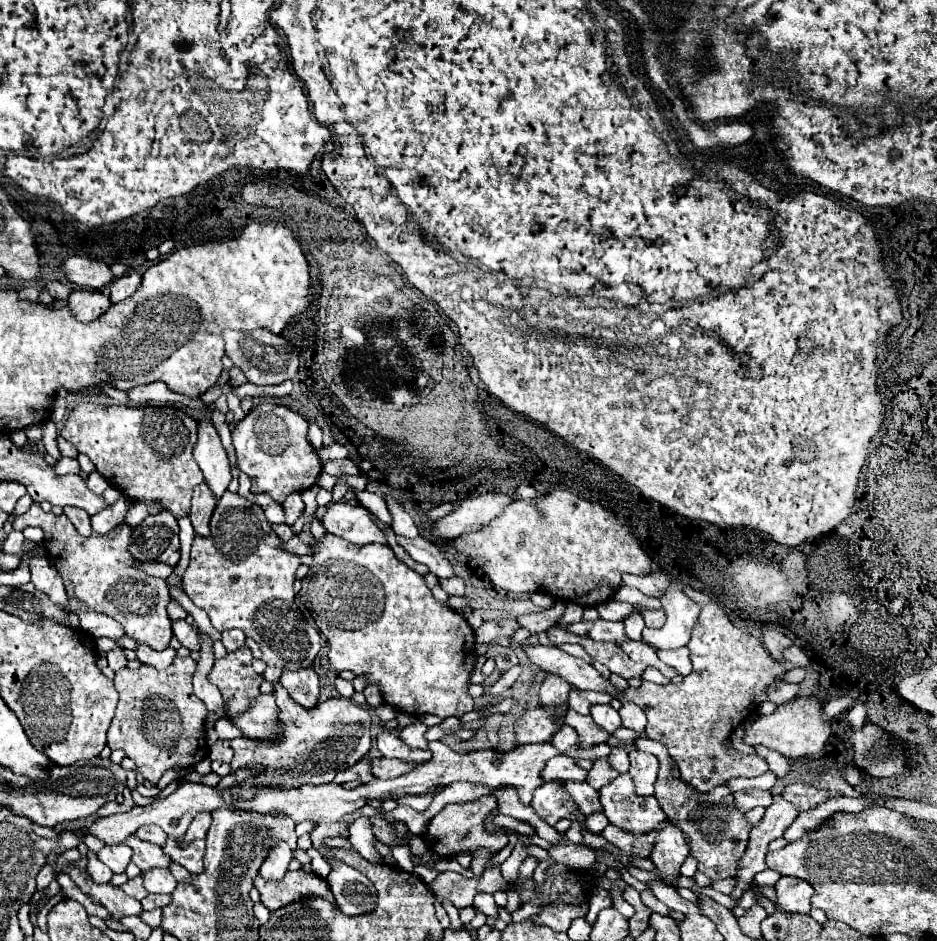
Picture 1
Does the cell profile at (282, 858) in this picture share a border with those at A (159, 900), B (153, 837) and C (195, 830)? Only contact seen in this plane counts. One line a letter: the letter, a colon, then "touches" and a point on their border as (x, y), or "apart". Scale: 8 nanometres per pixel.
A: apart
B: apart
C: apart

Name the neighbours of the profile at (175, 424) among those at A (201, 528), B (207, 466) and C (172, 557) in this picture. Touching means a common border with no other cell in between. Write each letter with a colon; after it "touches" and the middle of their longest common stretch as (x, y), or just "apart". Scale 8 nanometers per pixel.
A: touches (191, 496)
B: touches (194, 457)
C: touches (167, 509)

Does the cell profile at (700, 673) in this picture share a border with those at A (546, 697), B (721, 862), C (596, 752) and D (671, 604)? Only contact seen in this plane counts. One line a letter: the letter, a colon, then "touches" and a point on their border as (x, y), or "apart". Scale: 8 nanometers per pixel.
A: touches (561, 677)
B: touches (698, 790)
C: apart
D: touches (695, 622)

